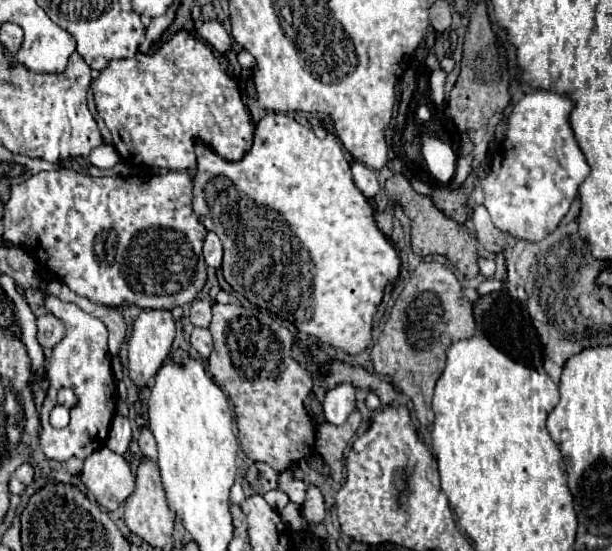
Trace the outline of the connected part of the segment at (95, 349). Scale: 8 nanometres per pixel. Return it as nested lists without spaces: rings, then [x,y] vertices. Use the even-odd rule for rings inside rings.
[[[45,295],[45,307],[49,313],[59,317],[67,331],[65,337],[53,347],[51,361],[47,363],[49,393],[41,407],[41,451],[47,459],[67,461],[71,457],[85,459],[95,449],[101,449],[107,441],[109,423],[115,415],[118,395],[111,371],[111,357],[107,349],[107,327],[97,317],[85,313],[75,303],[65,303],[57,297]],[[61,387],[73,389],[77,395],[77,405],[71,407],[71,421],[65,429],[53,429],[49,423],[49,411],[57,405],[57,391]]]

